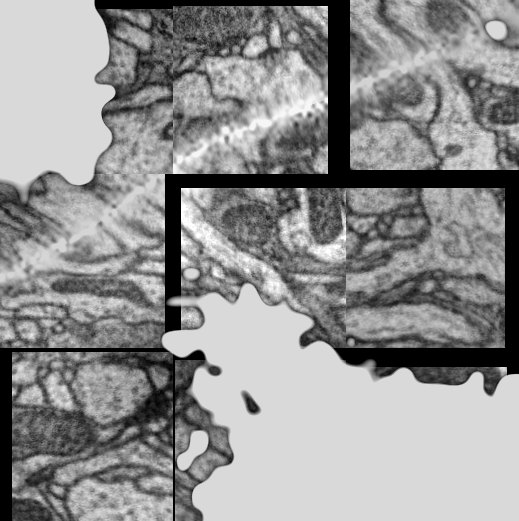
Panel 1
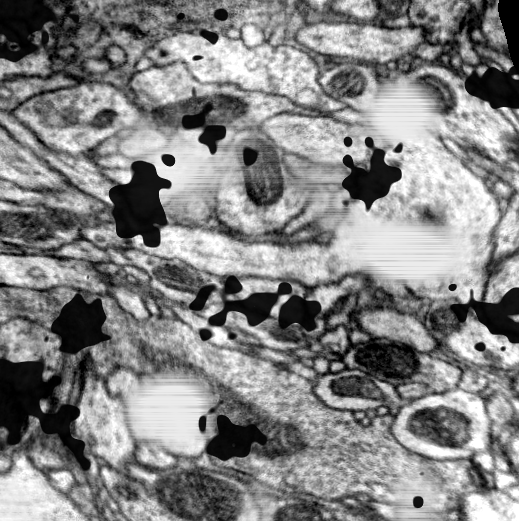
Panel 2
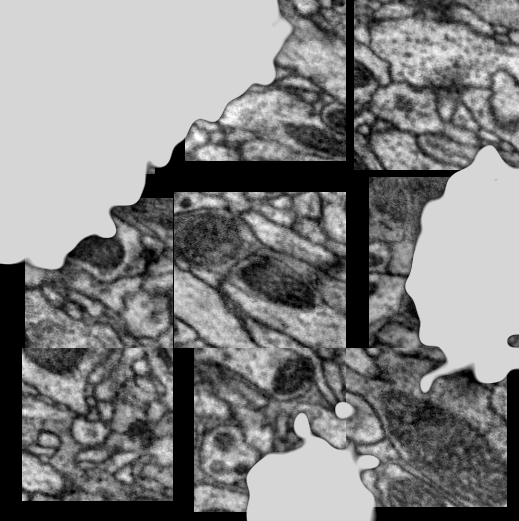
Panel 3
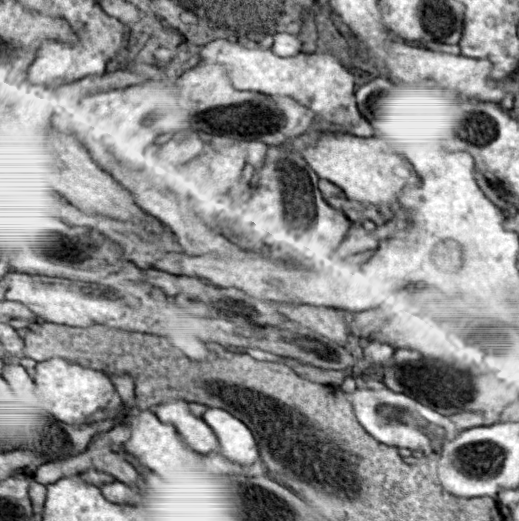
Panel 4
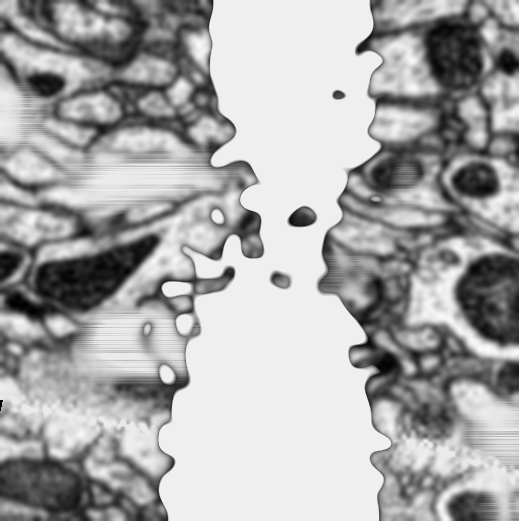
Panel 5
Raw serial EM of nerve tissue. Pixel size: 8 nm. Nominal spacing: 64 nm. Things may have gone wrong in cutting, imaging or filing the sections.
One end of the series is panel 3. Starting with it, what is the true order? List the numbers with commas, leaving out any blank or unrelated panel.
3, 1, 4, 2, 5

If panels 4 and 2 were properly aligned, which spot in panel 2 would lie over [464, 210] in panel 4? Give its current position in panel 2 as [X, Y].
[443, 180]

